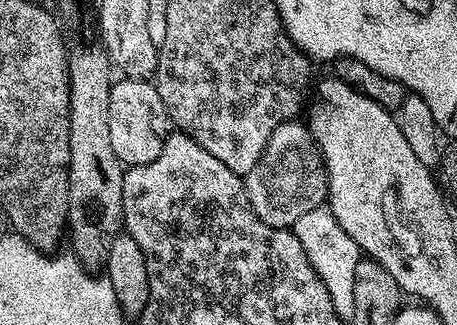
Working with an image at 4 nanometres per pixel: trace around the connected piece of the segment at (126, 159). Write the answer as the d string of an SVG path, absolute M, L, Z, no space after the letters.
M123 77L112 84L109 91L109 139L113 142L113 151L124 166L153 163L157 155L161 155L161 147L165 147L165 139L169 132L169 118L165 111L165 103L161 103L161 95L150 80L138 77Z

